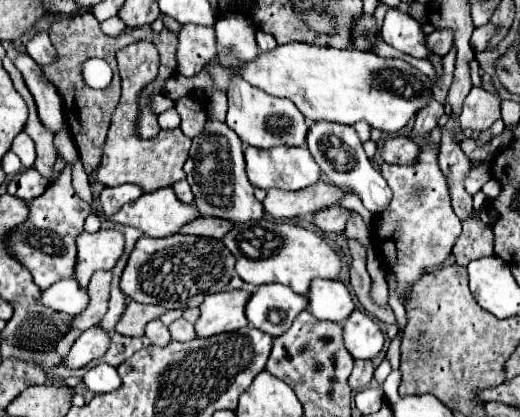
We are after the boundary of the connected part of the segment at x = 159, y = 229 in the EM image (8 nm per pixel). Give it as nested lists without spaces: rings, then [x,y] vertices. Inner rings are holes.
[[[165,187],[161,191],[151,191],[151,193],[143,193],[137,201],[127,203],[121,207],[121,211],[117,211],[113,217],[109,217],[113,223],[123,223],[123,225],[133,225],[139,227],[147,237],[169,237],[179,233],[179,229],[187,223],[191,223],[193,219],[201,217],[199,209],[195,207],[195,203],[183,203],[177,199],[175,191],[171,187]]]

